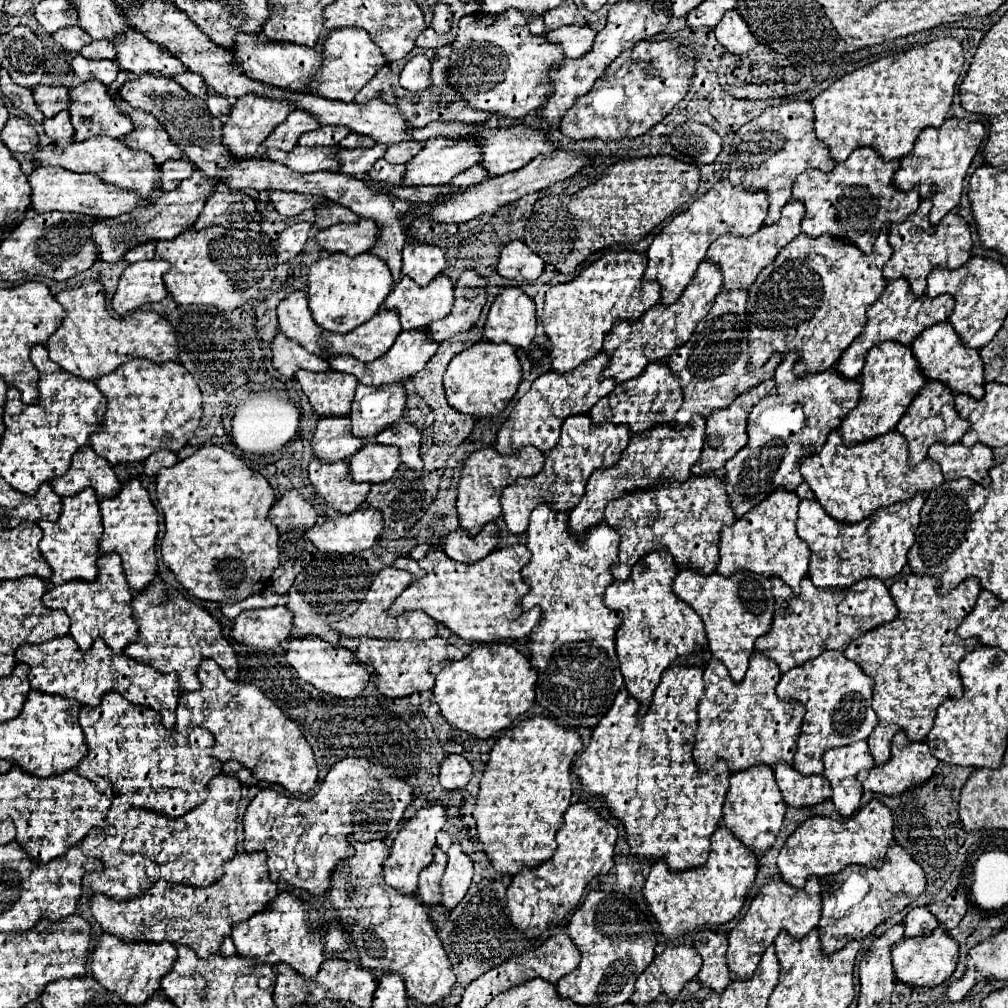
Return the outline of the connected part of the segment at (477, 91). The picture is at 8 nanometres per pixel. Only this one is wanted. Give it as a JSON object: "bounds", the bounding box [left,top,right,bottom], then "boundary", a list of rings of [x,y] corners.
{"bounds":[448,8,566,118],"boundary":[[[508,8],[506,12],[502,12],[502,16],[496,16],[496,22],[492,24],[484,24],[482,18],[486,16],[472,14],[460,20],[458,38],[452,52],[452,66],[448,68],[448,82],[452,84],[452,88],[456,88],[456,92],[462,92],[464,100],[468,100],[474,108],[510,118],[524,118],[530,110],[538,110],[540,104],[544,104],[554,92],[548,74],[554,66],[562,64],[566,56],[562,56],[562,48],[558,48],[558,44],[550,44],[544,34],[532,34],[528,30],[528,20],[516,8]]]}

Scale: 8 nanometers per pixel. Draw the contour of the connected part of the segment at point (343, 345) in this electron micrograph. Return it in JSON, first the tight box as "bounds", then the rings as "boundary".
{"bounds":[278,292,402,362],"boundary":[[[292,292],[288,298],[284,298],[278,304],[278,320],[280,320],[280,332],[284,332],[288,338],[300,342],[302,348],[306,348],[308,352],[312,352],[316,356],[322,356],[324,360],[338,356],[338,354],[348,354],[348,356],[354,356],[362,362],[372,362],[372,360],[384,356],[392,348],[392,344],[396,342],[396,336],[402,332],[398,312],[382,308],[376,316],[370,318],[370,322],[364,322],[362,326],[358,326],[350,334],[332,334],[332,332],[320,328],[312,320],[310,310],[308,310],[308,298],[304,292]]]}

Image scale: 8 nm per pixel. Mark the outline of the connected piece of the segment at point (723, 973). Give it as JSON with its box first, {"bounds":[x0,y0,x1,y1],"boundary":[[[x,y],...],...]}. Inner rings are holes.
{"bounds":[694,930,732,994],"boundary":[[[712,930],[694,934],[694,948],[702,956],[702,968],[698,972],[698,982],[712,988],[716,994],[722,994],[726,986],[732,982],[732,974],[726,966],[726,934],[718,934]]]}

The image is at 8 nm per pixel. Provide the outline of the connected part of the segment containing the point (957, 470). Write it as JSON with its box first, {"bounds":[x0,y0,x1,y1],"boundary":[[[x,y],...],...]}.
{"bounds":[928,442,994,486],"boundary":[[[936,442],[928,450],[928,458],[940,464],[942,474],[948,482],[958,478],[970,478],[982,486],[990,484],[988,470],[994,466],[994,460],[992,450],[984,444],[966,448],[964,444],[944,446]]]}

